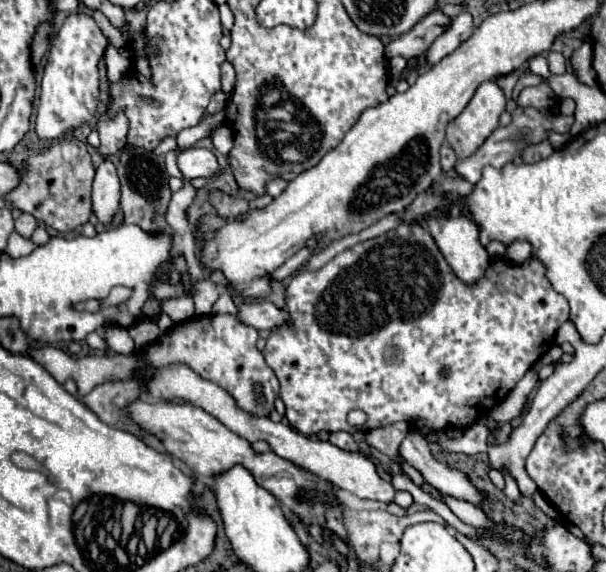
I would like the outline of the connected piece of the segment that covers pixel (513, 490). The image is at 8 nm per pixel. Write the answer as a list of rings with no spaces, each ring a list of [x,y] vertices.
[[[502,467],[502,475],[504,475],[504,481],[506,481],[506,487],[504,487],[506,497],[510,497],[510,499],[518,499],[518,497],[520,497],[520,491],[518,491],[518,485],[516,485],[514,477],[510,475],[508,467]]]

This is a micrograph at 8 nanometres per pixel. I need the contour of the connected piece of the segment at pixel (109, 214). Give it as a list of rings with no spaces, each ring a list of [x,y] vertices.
[[[104,159],[96,169],[92,185],[92,211],[102,225],[112,223],[114,213],[120,207],[120,181],[116,167],[110,159]]]

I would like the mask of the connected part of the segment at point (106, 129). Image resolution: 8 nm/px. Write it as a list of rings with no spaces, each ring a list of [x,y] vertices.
[[[104,113],[100,117],[98,123],[98,133],[100,133],[100,155],[108,157],[108,155],[118,155],[118,151],[122,151],[126,147],[126,131],[128,131],[128,119],[124,119],[124,115],[116,115],[114,119],[108,119],[108,115]]]

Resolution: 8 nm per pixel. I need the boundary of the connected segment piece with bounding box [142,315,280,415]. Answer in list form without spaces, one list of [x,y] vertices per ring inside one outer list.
[[[204,315],[174,325],[164,339],[152,343],[146,351],[142,351],[142,355],[154,367],[186,363],[202,377],[224,387],[236,399],[240,409],[254,415],[268,415],[274,407],[272,403],[278,397],[280,387],[274,371],[266,365],[262,353],[256,349],[256,339],[258,331],[244,325],[234,315]]]

